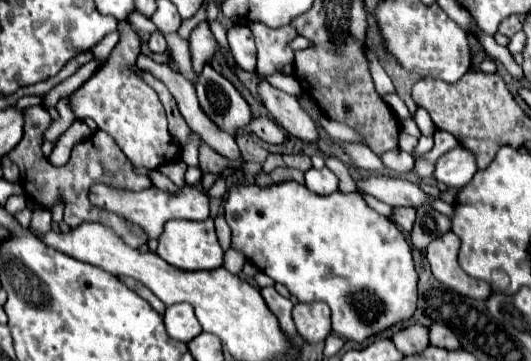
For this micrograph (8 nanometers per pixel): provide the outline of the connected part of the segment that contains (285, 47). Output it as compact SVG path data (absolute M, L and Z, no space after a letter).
M251 22L249 24L253 36L255 36L255 44L257 44L257 60L259 60L259 74L267 76L277 72L277 68L281 64L293 62L293 50L289 46L289 42L293 38L297 38L297 30L291 26L283 26L283 28L269 28L263 26L259 22Z

